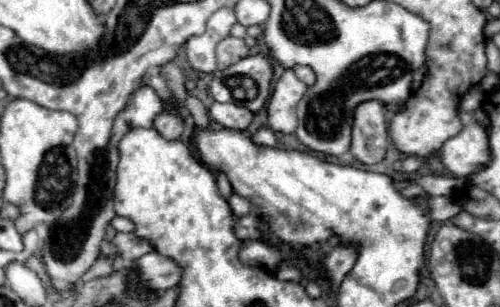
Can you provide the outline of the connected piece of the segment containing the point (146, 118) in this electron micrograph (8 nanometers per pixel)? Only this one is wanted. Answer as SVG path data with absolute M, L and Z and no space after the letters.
M152 87L136 89L130 103L126 105L126 109L120 111L120 115L114 121L110 143L118 145L118 141L128 131L128 125L130 127L152 127L154 117L158 115L158 111L162 111L162 107L166 107L166 103L162 99L158 99L158 95L154 93Z

